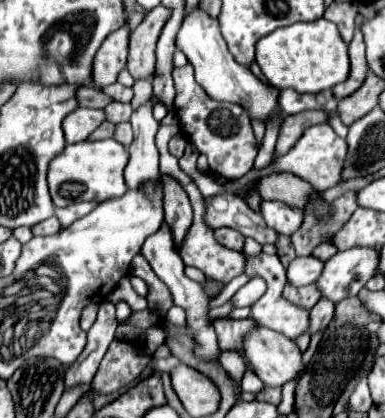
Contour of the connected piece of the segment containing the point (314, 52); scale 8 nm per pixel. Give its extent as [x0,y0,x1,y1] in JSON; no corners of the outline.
[256,18,350,92]

